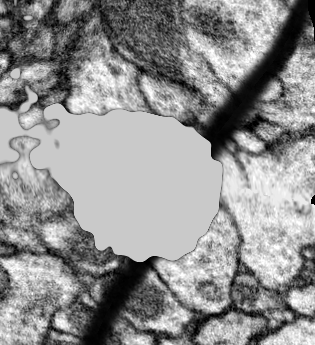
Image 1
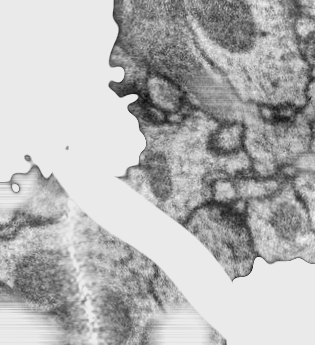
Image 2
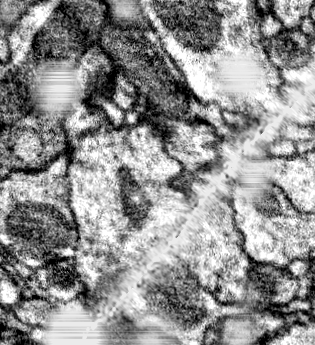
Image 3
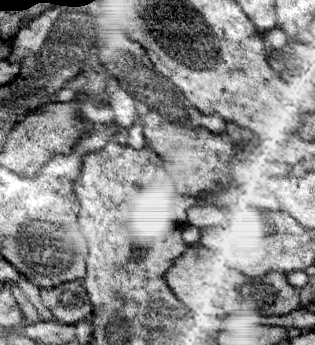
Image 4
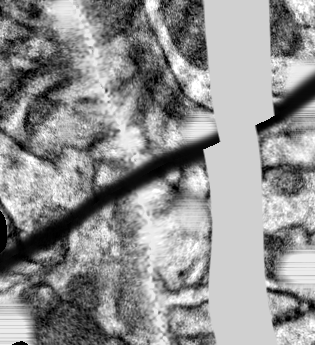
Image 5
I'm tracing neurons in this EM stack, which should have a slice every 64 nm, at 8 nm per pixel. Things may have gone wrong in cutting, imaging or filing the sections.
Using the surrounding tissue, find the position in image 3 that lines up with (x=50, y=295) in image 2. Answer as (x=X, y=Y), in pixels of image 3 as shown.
(x=42, y=251)

